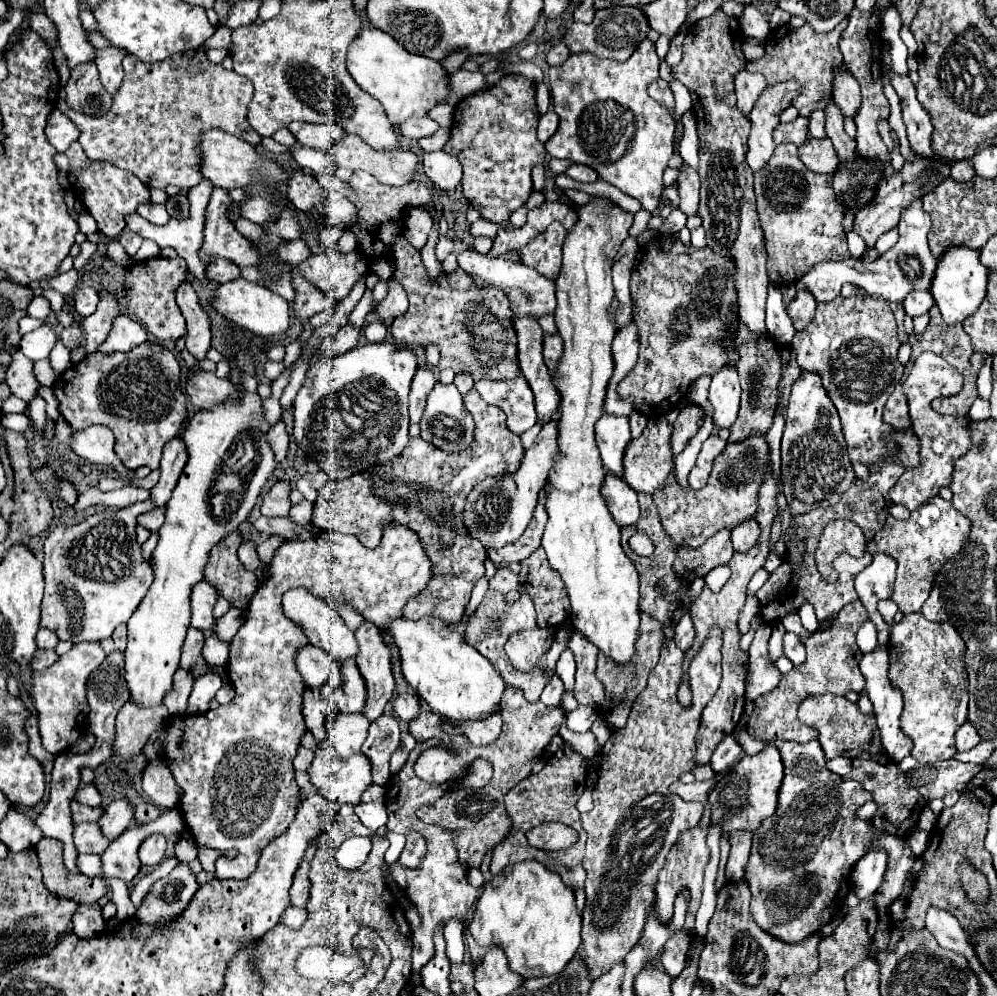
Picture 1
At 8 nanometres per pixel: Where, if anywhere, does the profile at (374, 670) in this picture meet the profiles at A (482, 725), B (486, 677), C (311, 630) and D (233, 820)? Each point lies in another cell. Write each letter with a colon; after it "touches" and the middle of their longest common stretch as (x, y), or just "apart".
A: apart
B: touches (382, 632)
C: touches (356, 644)
D: touches (372, 622)

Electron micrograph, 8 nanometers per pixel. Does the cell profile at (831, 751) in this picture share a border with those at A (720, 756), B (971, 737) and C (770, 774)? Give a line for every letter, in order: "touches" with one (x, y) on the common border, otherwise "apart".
A: apart
B: apart
C: apart

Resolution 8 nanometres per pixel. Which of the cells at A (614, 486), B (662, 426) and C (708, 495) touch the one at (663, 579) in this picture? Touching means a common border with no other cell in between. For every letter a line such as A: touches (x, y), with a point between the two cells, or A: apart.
A: touches (639, 514)
B: touches (644, 492)
C: touches (661, 524)

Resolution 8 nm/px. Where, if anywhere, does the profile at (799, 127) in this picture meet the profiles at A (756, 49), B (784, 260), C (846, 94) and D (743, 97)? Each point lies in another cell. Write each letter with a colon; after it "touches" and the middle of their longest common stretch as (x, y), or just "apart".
A: apart
B: touches (789, 143)
C: apart
D: apart

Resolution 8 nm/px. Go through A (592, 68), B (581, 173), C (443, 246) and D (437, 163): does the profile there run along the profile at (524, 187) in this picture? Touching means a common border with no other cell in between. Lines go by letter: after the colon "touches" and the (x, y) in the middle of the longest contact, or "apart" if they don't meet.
A: touches (545, 149)
B: apart
C: apart
D: touches (458, 160)

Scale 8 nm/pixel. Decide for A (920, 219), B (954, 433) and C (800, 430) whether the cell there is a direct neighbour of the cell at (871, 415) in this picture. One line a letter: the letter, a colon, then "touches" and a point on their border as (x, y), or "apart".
A: touches (883, 298)
B: touches (917, 449)
C: touches (834, 408)

